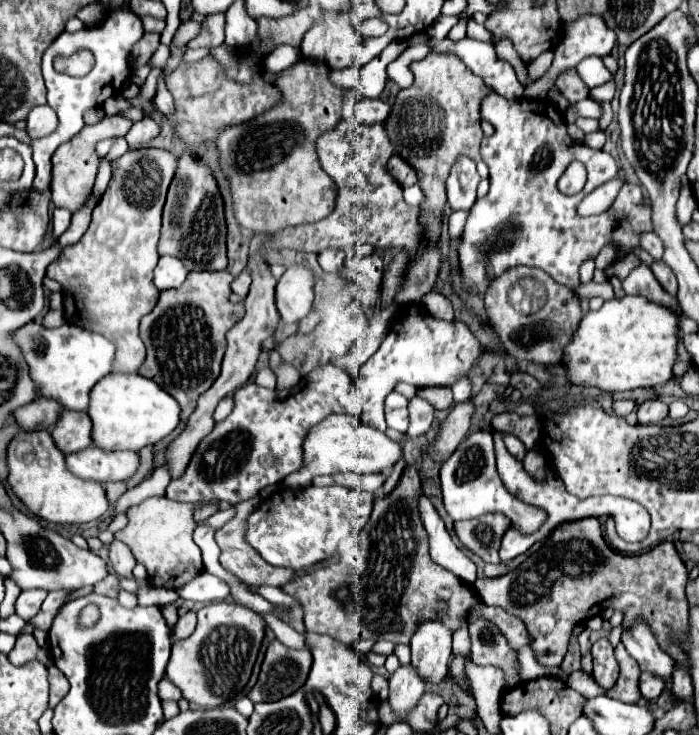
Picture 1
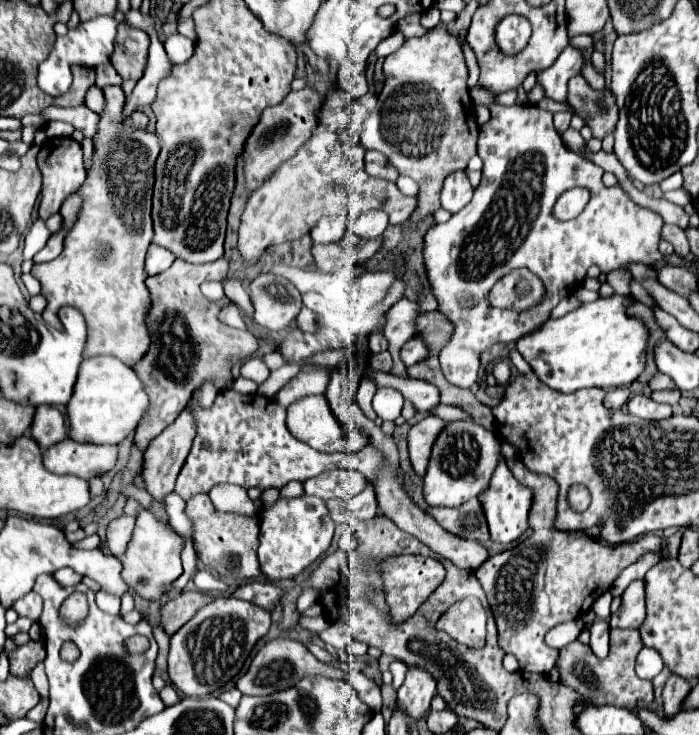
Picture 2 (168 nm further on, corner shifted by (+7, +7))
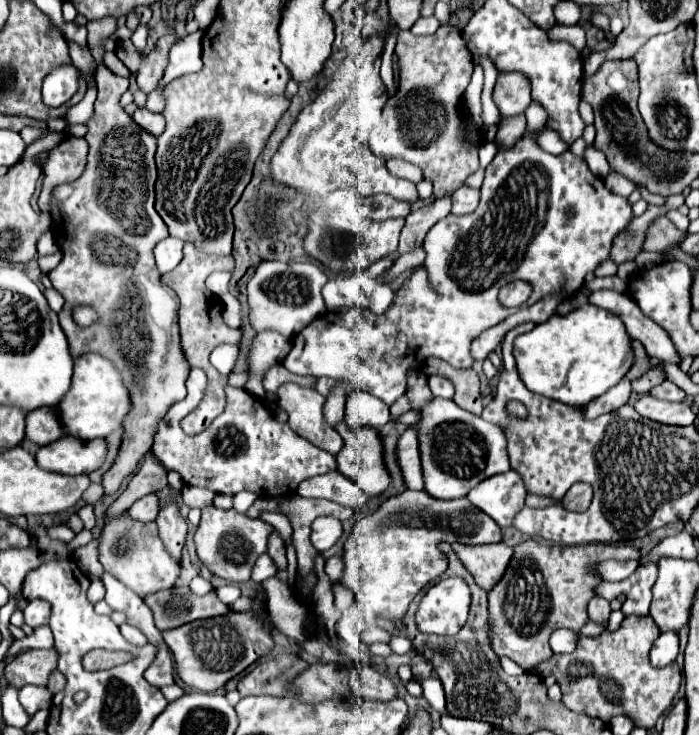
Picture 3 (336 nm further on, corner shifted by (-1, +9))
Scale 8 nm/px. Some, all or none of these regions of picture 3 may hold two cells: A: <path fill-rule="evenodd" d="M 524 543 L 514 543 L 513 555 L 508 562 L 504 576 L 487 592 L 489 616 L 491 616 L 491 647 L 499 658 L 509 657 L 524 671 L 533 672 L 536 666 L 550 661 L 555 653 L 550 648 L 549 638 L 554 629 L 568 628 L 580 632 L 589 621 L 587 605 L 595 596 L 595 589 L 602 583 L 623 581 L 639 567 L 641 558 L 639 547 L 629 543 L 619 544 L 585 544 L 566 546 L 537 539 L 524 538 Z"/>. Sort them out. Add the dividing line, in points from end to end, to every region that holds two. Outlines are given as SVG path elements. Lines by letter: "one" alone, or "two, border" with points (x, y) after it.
A: two, border (637, 561), (633, 559), (624, 561), (606, 559), (600, 561), (593, 568), (602, 579)

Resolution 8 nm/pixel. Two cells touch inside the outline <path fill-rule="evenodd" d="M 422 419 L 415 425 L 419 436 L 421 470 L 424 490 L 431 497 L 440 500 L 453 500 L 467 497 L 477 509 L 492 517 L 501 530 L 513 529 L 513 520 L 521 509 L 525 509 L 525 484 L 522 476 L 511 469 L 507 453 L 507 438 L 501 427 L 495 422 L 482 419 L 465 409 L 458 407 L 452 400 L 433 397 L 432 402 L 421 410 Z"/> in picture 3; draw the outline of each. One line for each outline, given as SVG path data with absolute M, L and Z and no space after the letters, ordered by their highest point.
M433 397L421 410L422 419L415 425L419 436L424 490L431 497L453 500L468 493L488 477L506 473L510 466L507 438L495 422L482 419L458 407L452 400Z
M514 469L488 477L476 485L467 499L492 517L501 530L513 529L513 520L521 509L525 509L525 484L522 476Z

